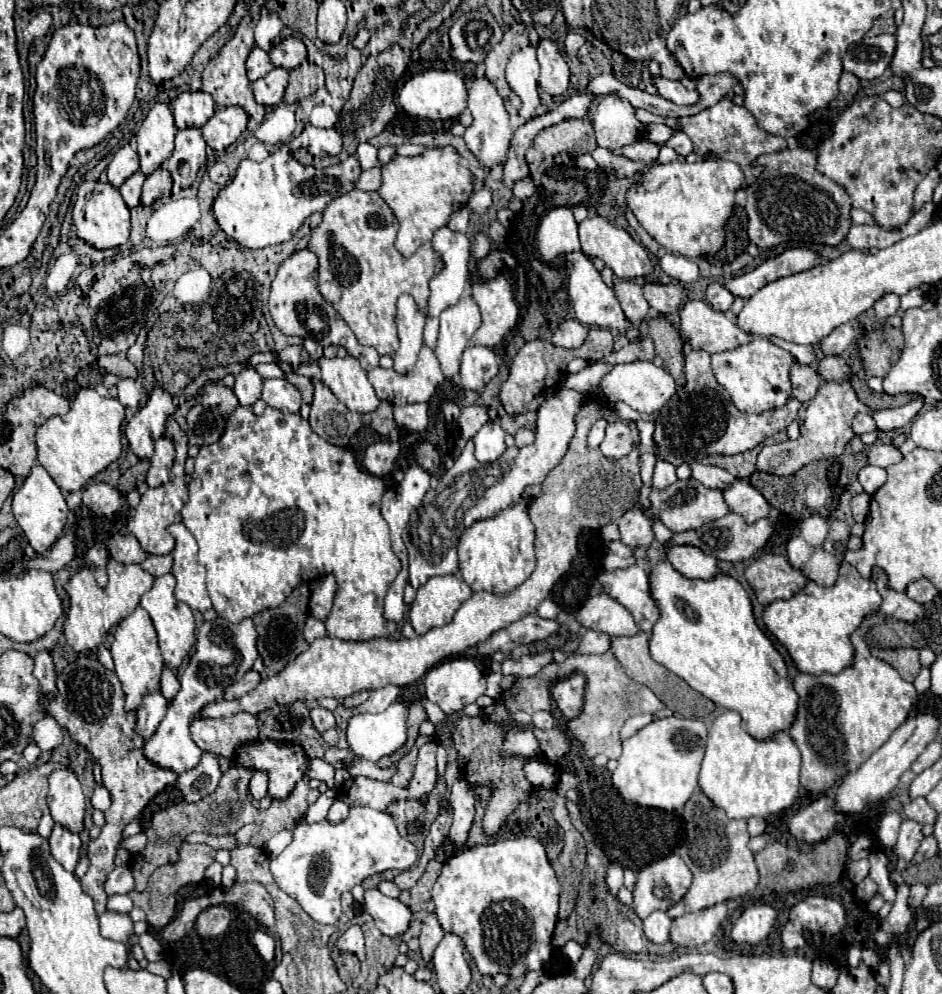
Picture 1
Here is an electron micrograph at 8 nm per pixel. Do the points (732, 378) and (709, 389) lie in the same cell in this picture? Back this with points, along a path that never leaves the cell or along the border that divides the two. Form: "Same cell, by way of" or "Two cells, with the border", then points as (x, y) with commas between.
Two cells, with the border (711, 354), (711, 368), (714, 377), (728, 392), (729, 400), (733, 406), (736, 406), (736, 409), (745, 414), (764, 414), (766, 411), (777, 410)

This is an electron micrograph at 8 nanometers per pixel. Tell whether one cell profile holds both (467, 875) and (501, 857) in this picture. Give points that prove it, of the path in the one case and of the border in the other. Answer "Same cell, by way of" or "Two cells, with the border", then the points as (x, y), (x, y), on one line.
Same cell, by way of (492, 879)

